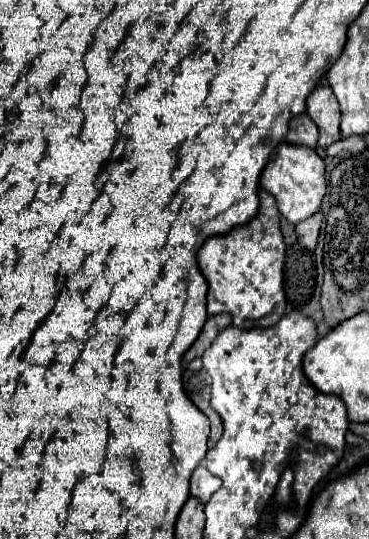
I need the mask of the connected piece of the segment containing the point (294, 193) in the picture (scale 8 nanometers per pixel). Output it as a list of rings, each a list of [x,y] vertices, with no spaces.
[[[280,142],[272,160],[266,164],[260,176],[260,188],[270,192],[276,198],[280,214],[290,222],[298,224],[312,214],[318,212],[322,198],[326,194],[326,178],[324,178],[324,162],[322,158],[306,146],[294,146],[290,142]]]

